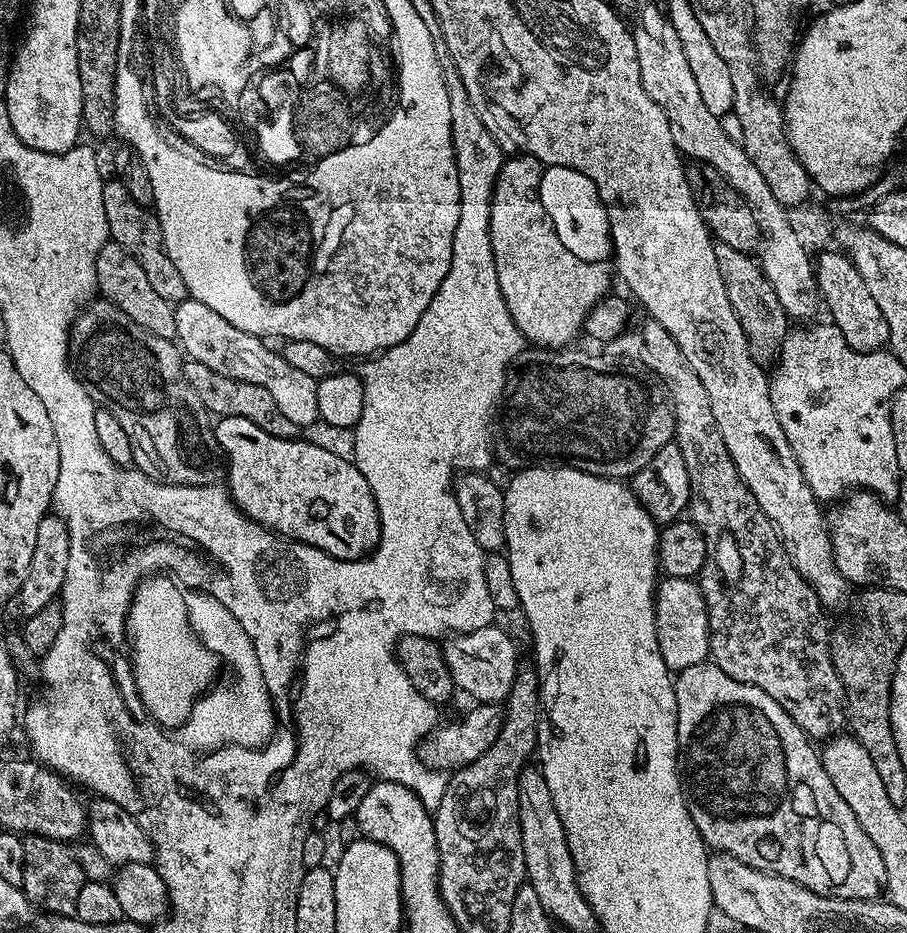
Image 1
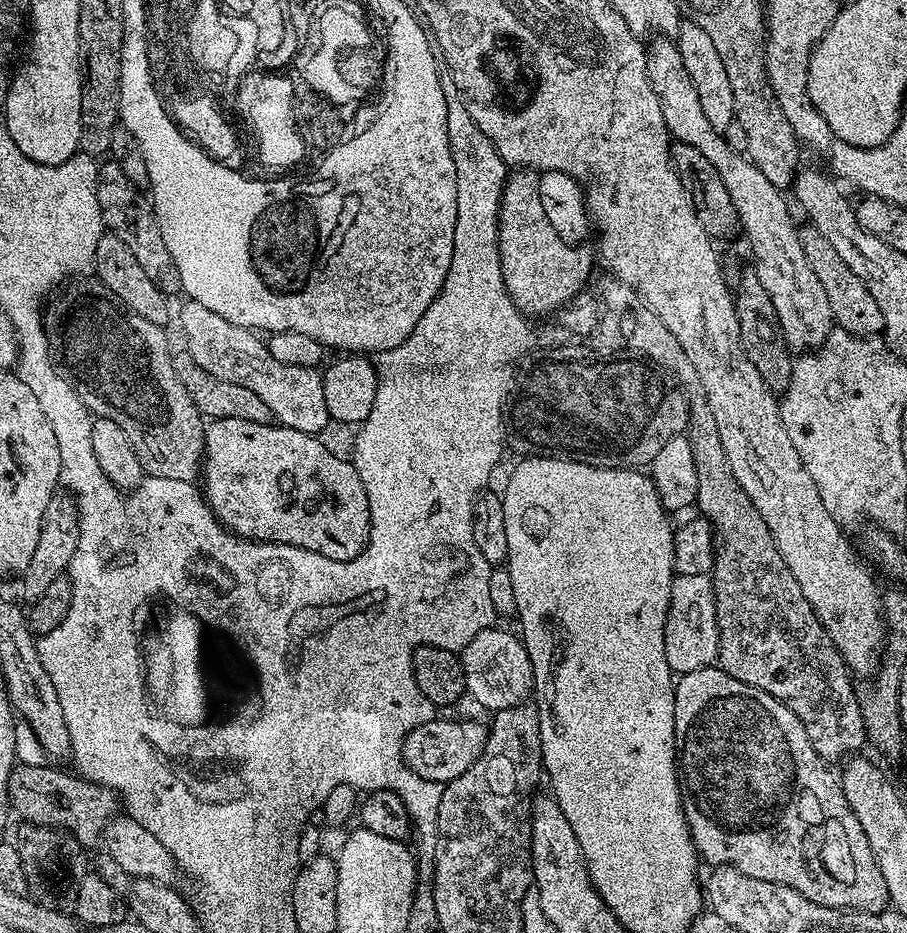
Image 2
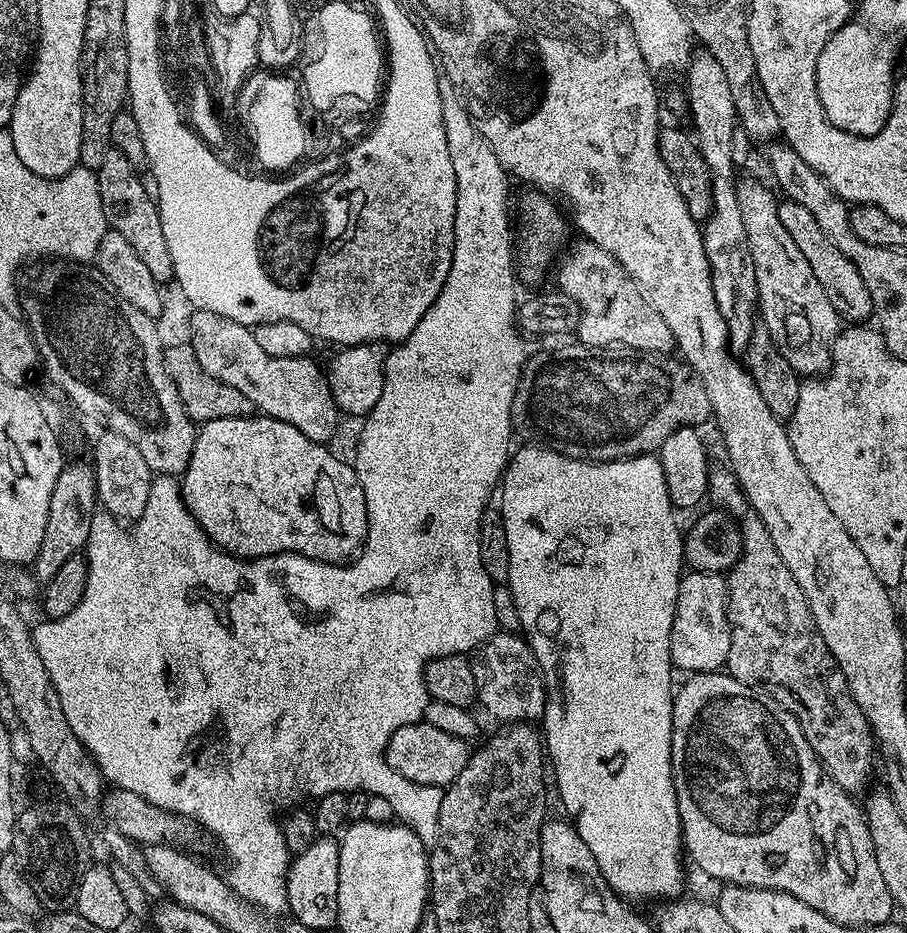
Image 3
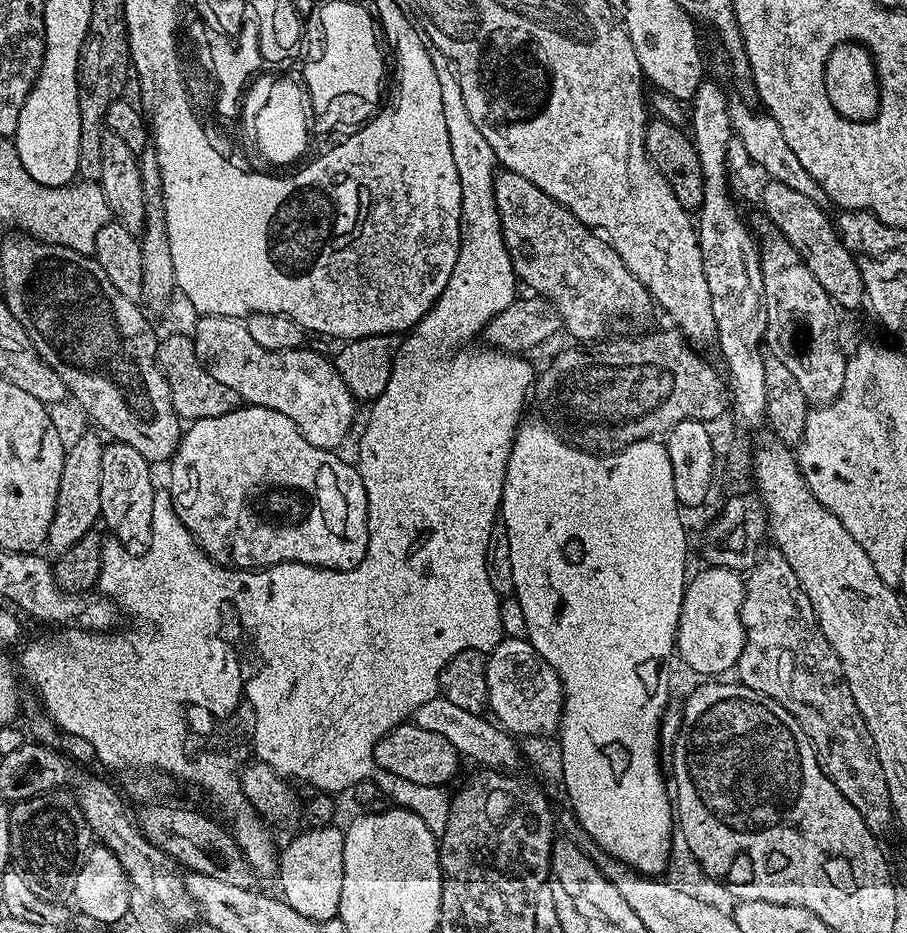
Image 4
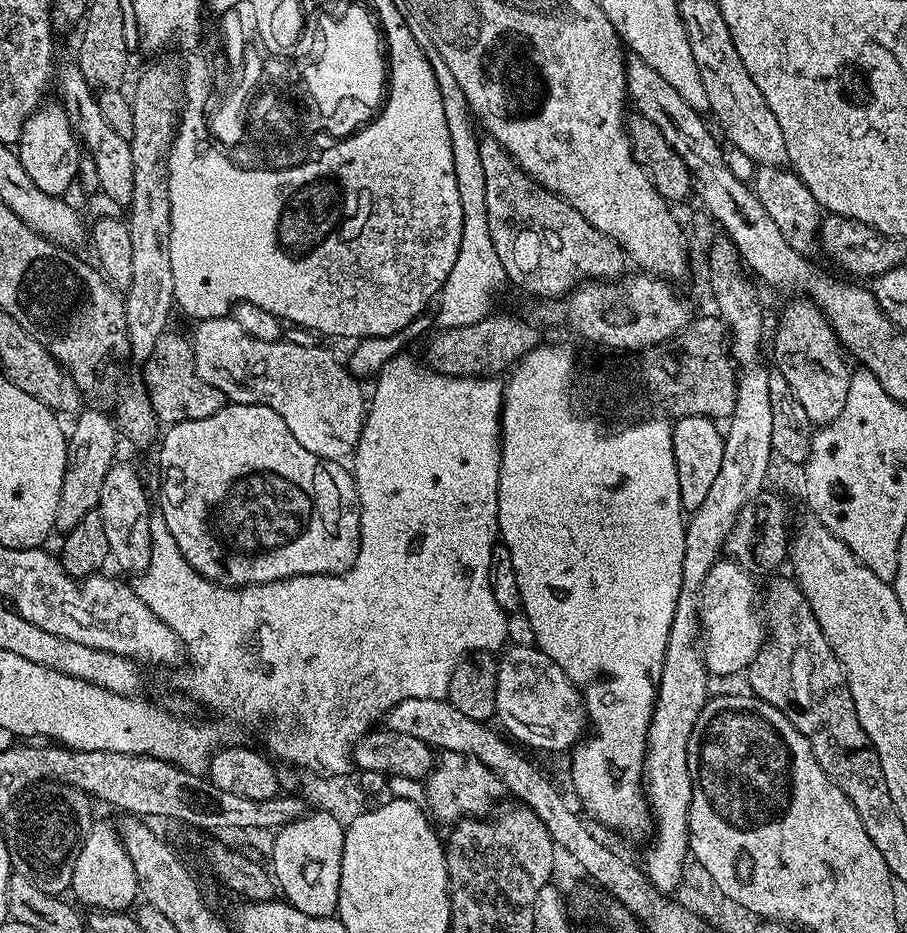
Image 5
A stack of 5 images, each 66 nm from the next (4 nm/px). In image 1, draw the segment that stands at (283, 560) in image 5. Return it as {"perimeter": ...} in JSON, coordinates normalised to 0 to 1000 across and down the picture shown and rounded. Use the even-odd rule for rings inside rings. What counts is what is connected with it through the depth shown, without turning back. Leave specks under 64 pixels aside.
{"perimeter":[[[244,446],[236,458],[238,473],[249,490],[249,522],[275,557],[290,562],[310,576],[330,579],[342,587],[354,587],[374,600],[390,600],[413,588],[419,580],[420,541],[405,509],[383,488],[374,489],[362,480],[338,476],[334,469],[302,469],[302,465],[284,461],[284,457],[280,457],[280,452],[271,452],[271,448]]]}

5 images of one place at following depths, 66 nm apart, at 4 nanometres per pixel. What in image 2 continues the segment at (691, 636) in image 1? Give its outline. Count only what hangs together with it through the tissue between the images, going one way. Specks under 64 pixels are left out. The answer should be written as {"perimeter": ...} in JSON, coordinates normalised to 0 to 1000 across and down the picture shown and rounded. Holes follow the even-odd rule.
{"perimeter":[[[752,615],[741,618],[741,648],[734,662],[734,710],[742,722],[774,718],[791,711],[794,681],[789,661],[789,638],[784,616]]]}

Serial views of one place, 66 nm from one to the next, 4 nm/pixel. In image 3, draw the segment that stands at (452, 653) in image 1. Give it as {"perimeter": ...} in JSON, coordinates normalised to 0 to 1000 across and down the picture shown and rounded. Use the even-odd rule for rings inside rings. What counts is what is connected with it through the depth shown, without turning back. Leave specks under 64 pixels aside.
{"perimeter":[[[548,676],[524,696],[519,708],[525,750],[545,771],[550,774],[591,774],[599,768],[606,750],[604,738],[600,735],[600,719],[577,681]]]}

